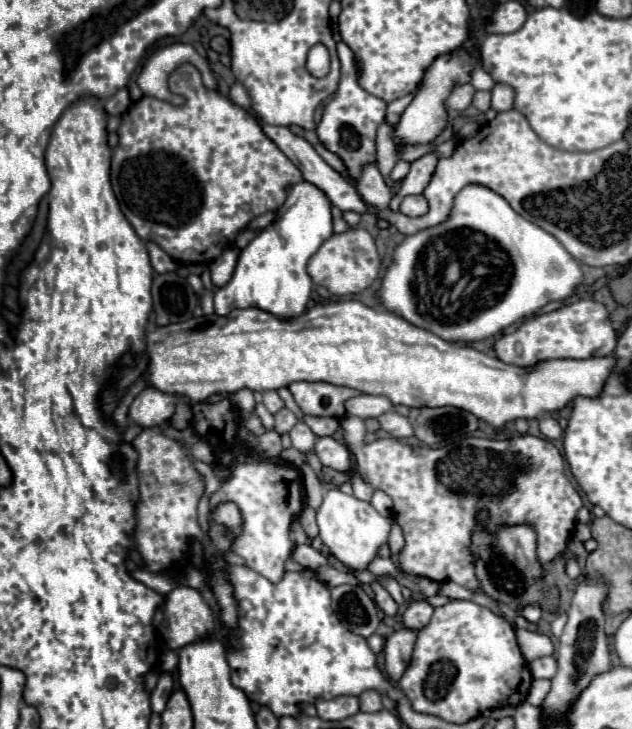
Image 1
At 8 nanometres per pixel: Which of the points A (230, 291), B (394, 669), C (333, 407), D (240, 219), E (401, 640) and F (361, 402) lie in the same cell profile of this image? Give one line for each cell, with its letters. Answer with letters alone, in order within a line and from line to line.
A
B E
C
D
F

